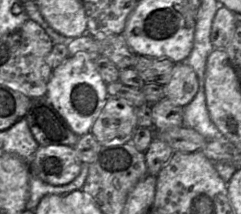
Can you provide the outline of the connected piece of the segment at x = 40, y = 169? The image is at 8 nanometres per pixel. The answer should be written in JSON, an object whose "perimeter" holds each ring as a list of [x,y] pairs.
{"perimeter":[[[39,146],[29,169],[32,176],[54,185],[62,186],[72,182],[80,173],[82,162],[72,146]]]}

